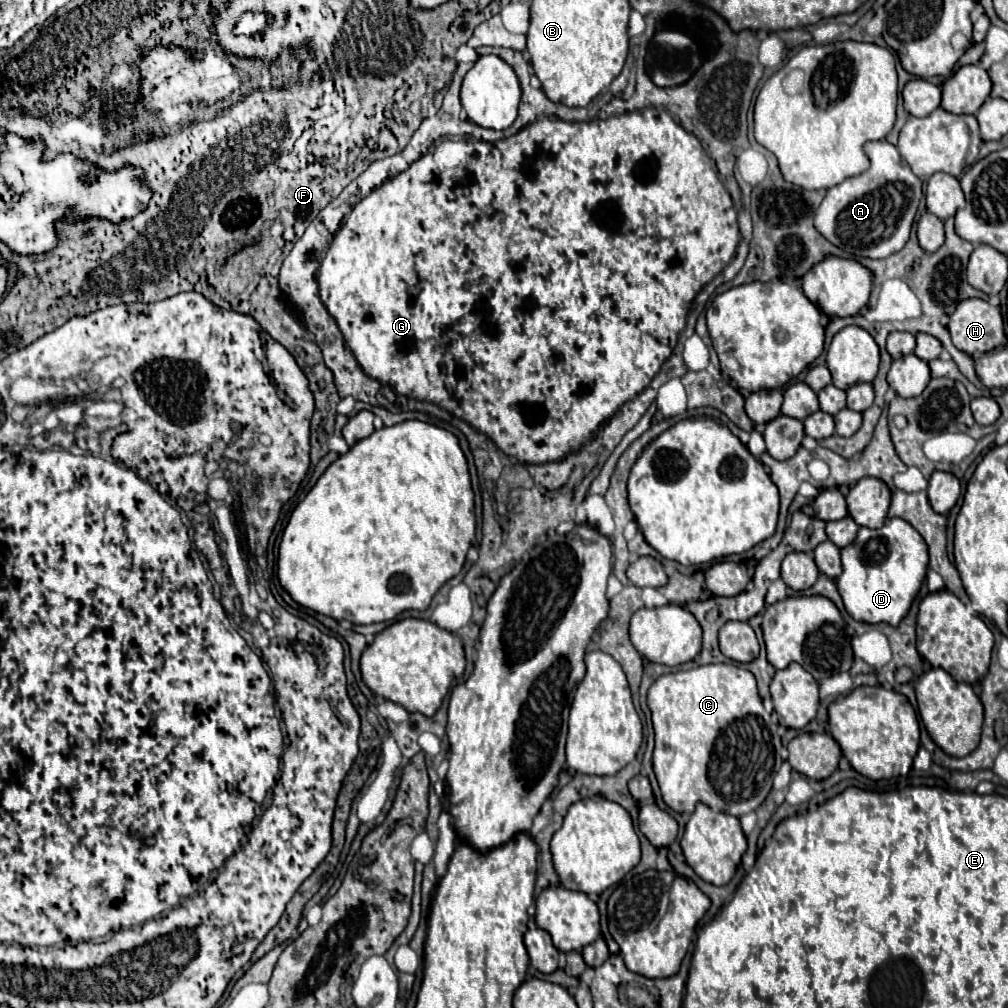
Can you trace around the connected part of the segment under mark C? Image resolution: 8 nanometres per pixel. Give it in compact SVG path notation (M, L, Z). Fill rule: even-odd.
M705 664L705 666L697 666L685 672L675 672L675 674L665 674L659 676L647 694L647 706L651 710L651 720L653 720L653 730L655 730L655 750L653 750L653 770L661 788L661 796L663 802L675 810L675 812L693 812L697 802L707 804L711 810L723 812L723 814L731 814L731 816L741 816L747 814L751 810L755 810L757 806L763 804L763 800L767 798L769 790L771 790L771 782L773 782L773 772L775 772L775 762L783 762L781 760L781 738L777 734L777 730L771 730L771 716L765 712L763 704L761 704L761 696L757 692L757 682L755 676L749 670L743 670L735 664Z

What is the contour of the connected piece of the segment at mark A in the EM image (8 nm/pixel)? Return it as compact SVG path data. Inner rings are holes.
M887 140L867 142L865 154L871 160L869 170L827 190L815 212L815 228L831 244L855 258L887 258L907 244L923 188L921 180Z

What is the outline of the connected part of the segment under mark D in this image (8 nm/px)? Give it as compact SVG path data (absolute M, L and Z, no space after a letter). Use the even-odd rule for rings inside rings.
M887 518L877 530L859 528L853 544L841 550L841 562L843 572L837 578L837 590L847 614L857 622L885 622L899 626L925 580L929 550L921 534L909 522L901 518Z

